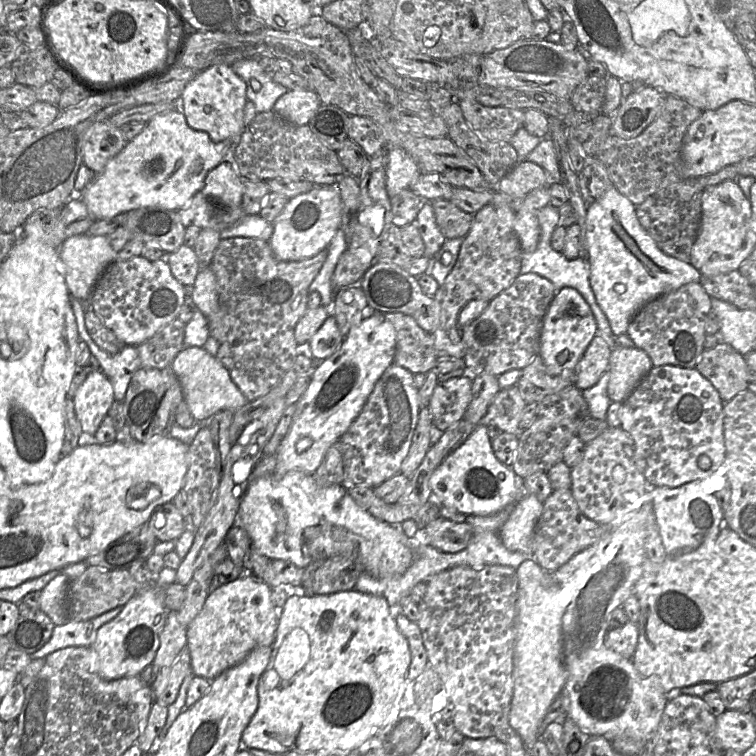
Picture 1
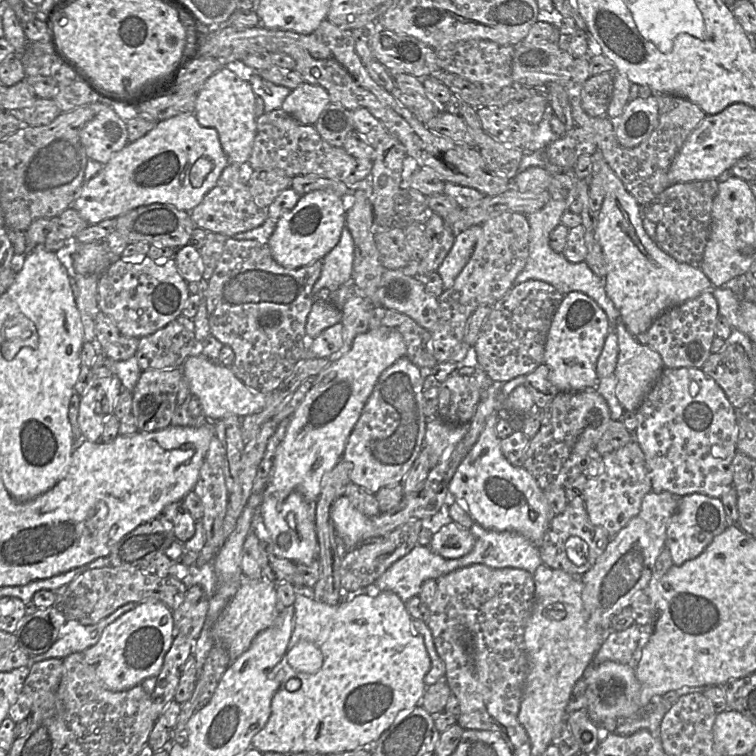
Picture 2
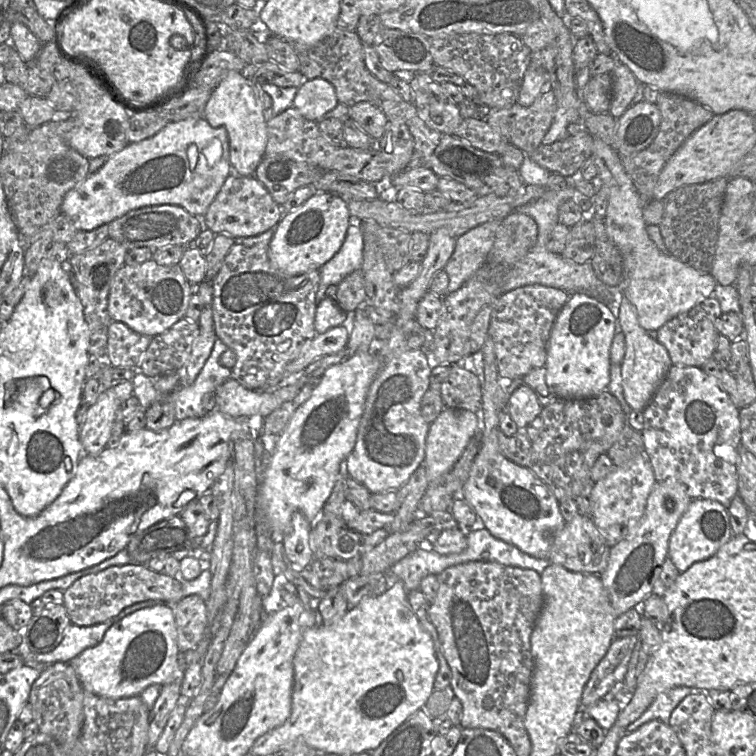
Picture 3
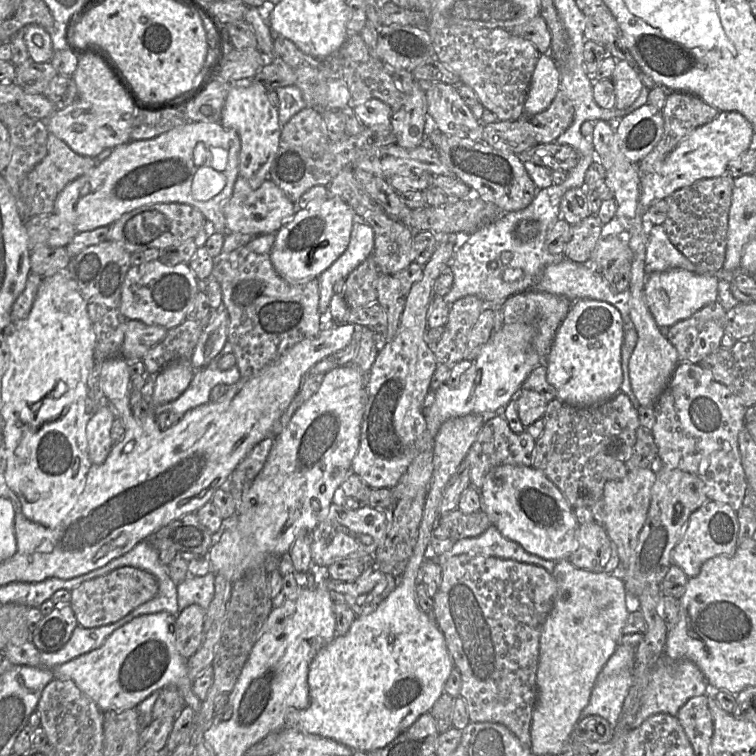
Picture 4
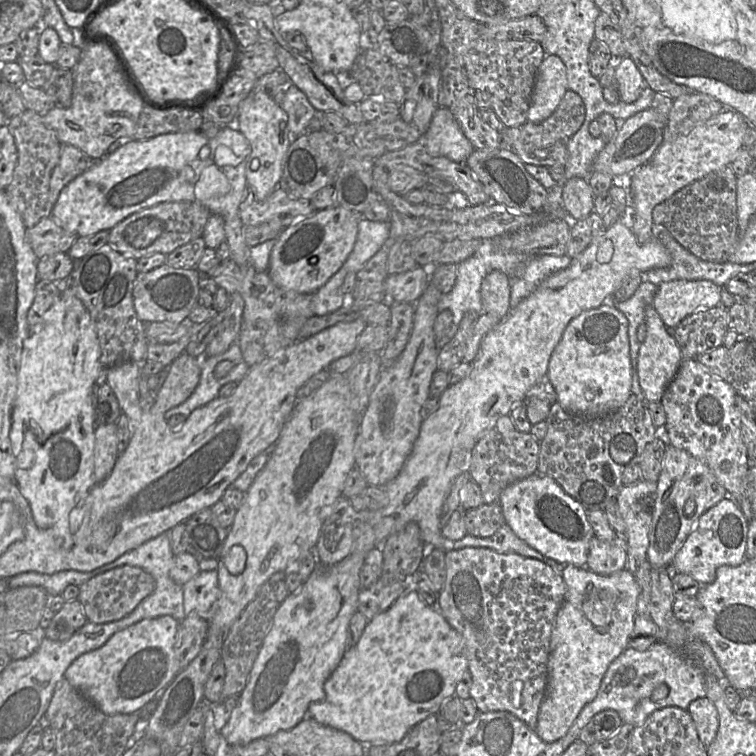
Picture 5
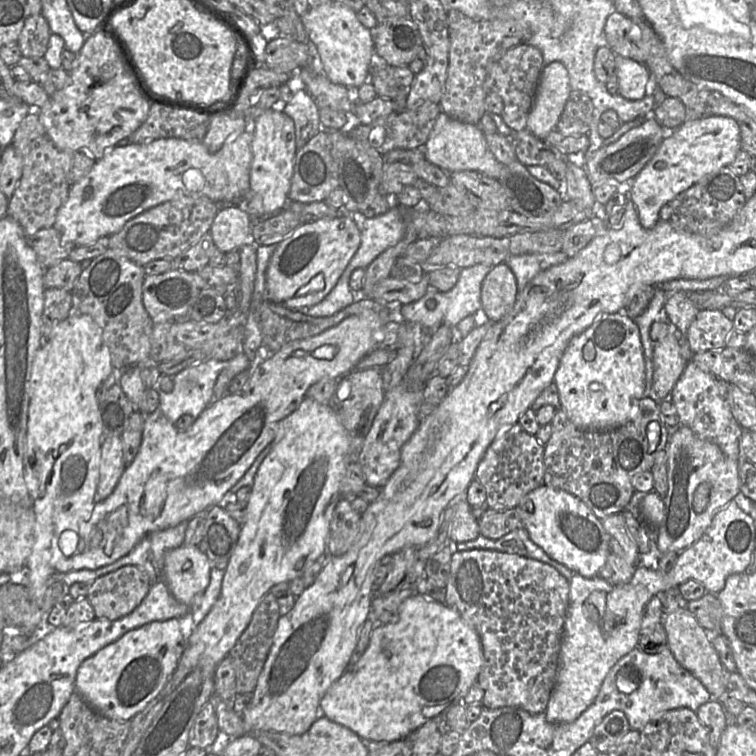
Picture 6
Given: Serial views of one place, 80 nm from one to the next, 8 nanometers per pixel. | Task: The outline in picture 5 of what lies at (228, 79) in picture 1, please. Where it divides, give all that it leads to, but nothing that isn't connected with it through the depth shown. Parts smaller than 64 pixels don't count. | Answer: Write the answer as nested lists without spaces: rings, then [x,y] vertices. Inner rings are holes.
[[[251,91],[240,103],[235,119],[227,127],[240,131],[247,139],[250,146],[245,169],[248,188],[258,201],[266,199],[278,187],[283,161],[291,144],[287,113],[266,93]]]

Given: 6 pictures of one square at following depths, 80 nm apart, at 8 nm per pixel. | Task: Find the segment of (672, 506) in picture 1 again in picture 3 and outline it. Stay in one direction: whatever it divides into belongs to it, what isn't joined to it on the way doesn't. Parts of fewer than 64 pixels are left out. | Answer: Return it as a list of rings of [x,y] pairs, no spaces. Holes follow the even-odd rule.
[[[693,499],[670,536],[668,556],[683,573],[694,563],[714,556],[733,536],[727,507],[713,500]]]

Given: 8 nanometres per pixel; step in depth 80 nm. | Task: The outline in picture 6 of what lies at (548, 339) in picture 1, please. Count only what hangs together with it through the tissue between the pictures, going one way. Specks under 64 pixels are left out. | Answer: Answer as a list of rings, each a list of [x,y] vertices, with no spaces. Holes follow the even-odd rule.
[[[624,312],[606,313],[598,316],[586,330],[574,336],[570,340],[560,359],[559,366],[554,375],[553,383],[558,388],[560,408],[565,411],[571,422],[573,422],[573,424],[578,428],[584,430],[609,430],[626,423],[630,419],[633,412],[635,412],[637,409],[640,400],[646,397],[647,394],[644,350],[640,331],[636,322],[629,316],[625,315]]]

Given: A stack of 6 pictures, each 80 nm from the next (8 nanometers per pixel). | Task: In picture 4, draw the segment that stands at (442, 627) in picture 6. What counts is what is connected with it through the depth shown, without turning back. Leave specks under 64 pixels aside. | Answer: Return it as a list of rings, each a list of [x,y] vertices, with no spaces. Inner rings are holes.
[[[469,414],[449,419],[441,425],[434,438],[434,468],[418,537],[397,587],[374,612],[358,616],[345,635],[336,636],[316,653],[309,665],[307,675],[309,704],[301,711],[289,712],[285,728],[294,728],[308,734],[332,739],[348,746],[353,751],[369,752],[393,741],[421,714],[429,712],[443,693],[445,682],[454,668],[453,660],[448,652],[444,635],[434,619],[419,608],[415,598],[415,588],[420,580],[421,565],[430,555],[429,545],[433,538],[433,531],[439,523],[444,489],[466,458],[485,421],[486,418],[483,415]]]

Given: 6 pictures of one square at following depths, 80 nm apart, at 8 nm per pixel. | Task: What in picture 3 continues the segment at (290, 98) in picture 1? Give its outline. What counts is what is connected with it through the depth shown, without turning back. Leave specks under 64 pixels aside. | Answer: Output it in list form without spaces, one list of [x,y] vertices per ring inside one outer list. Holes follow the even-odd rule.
[[[316,78],[304,80],[297,90],[292,107],[306,119],[318,122],[338,104],[333,84],[325,79]]]

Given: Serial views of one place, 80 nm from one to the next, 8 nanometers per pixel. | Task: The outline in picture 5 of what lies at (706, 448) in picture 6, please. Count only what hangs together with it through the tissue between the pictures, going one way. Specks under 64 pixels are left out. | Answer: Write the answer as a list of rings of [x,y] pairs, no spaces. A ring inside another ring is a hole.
[[[667,445],[649,532],[647,559],[652,569],[670,565],[699,517],[727,497],[726,489],[706,464],[685,450]]]

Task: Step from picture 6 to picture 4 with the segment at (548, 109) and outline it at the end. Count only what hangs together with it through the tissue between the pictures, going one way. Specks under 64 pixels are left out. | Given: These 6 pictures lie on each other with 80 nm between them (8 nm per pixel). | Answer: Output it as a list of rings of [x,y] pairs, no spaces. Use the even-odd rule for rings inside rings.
[[[549,53],[541,54],[535,66],[525,101],[525,114],[545,111],[559,92],[561,71]]]

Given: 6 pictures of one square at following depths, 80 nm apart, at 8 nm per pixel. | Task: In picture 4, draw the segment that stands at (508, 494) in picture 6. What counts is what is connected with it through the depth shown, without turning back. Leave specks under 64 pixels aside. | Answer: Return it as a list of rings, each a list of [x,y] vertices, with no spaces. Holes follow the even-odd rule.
[[[498,414],[485,416],[490,416],[490,418],[484,422],[476,441],[466,456],[470,467],[471,487],[475,487],[477,489],[482,487],[485,477],[488,475],[488,473],[498,466],[512,464],[531,467],[533,463],[533,452],[536,442],[526,431],[522,433],[513,432],[509,427],[508,422],[502,415]]]

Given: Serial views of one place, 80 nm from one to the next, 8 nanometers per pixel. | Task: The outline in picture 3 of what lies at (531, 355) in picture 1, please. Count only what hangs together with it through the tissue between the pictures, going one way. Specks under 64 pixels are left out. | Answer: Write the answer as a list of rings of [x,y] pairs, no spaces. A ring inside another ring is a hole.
[[[527,285],[503,294],[492,307],[488,338],[493,341],[499,386],[506,388],[515,379],[545,366],[547,344],[557,316],[570,295],[543,285]]]

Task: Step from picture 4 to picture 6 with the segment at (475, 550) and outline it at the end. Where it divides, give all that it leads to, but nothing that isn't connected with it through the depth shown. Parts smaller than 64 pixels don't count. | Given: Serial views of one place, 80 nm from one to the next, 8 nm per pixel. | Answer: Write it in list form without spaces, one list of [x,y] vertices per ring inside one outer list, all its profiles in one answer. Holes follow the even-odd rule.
[[[525,528],[512,530],[499,539],[491,539],[479,535],[474,540],[461,543],[450,543],[449,546],[452,546],[454,552],[470,549],[487,549],[509,554],[518,554],[549,564],[568,581],[570,581],[574,575],[571,569],[550,558],[542,548],[536,545],[531,540]]]

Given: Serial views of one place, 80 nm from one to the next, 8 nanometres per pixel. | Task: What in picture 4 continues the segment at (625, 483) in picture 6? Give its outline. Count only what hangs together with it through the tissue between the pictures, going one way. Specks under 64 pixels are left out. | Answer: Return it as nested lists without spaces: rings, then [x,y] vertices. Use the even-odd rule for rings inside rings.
[[[618,392],[611,399],[592,406],[580,407],[559,399],[548,402],[544,419],[544,431],[535,440],[533,468],[541,471],[561,491],[571,507],[590,507],[602,499],[605,484],[625,477],[630,471],[626,462],[630,458],[637,439],[637,431],[644,428],[639,420],[638,410],[628,395]]]

